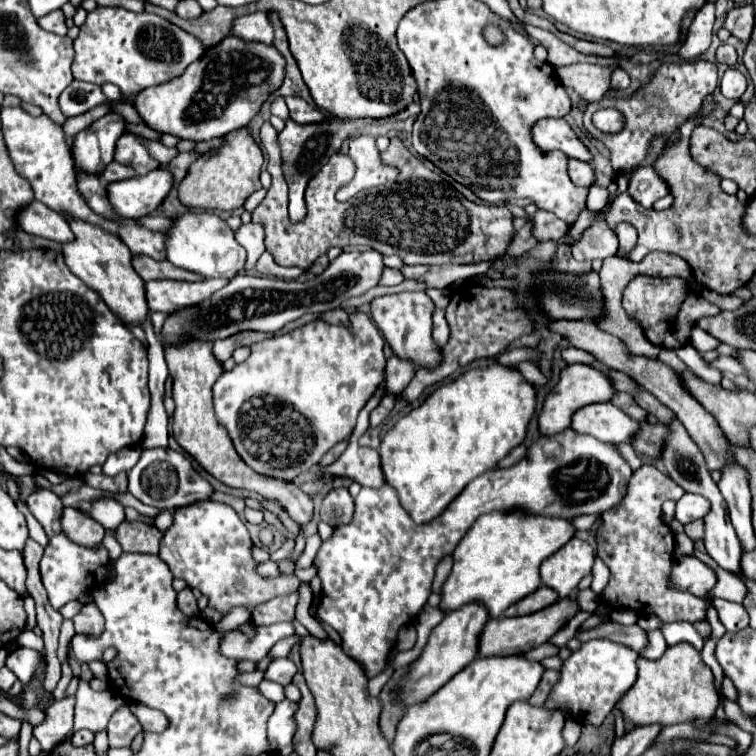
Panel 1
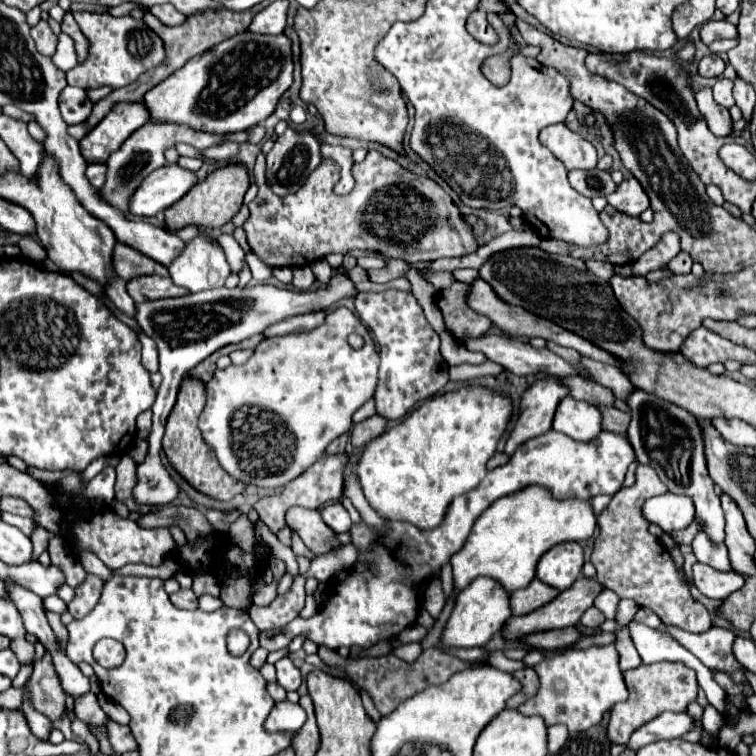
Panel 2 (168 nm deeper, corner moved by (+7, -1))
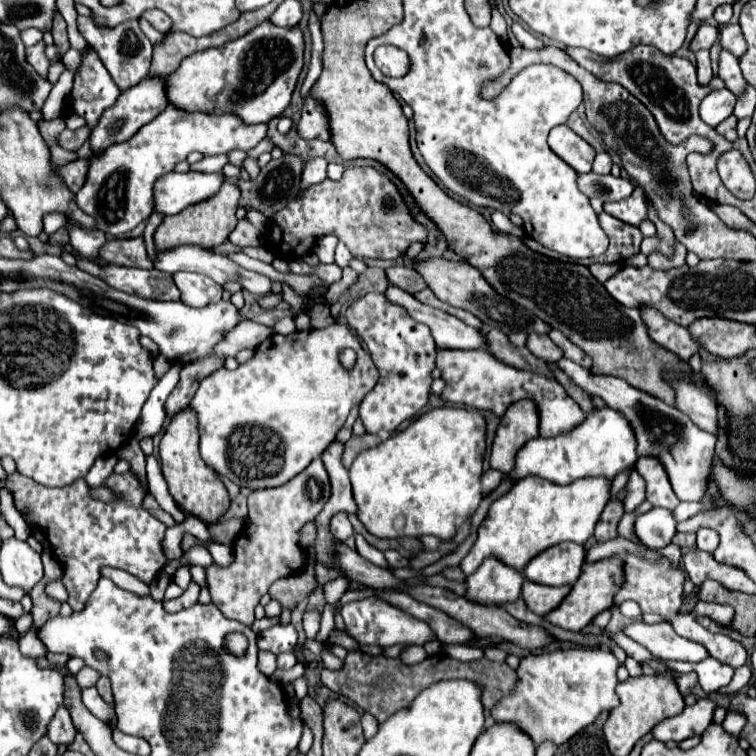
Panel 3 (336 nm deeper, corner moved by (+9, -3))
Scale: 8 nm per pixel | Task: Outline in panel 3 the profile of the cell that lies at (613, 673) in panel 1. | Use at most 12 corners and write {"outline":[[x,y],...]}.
{"outline":[[604,649],[526,655],[490,711],[536,745],[614,709]]}

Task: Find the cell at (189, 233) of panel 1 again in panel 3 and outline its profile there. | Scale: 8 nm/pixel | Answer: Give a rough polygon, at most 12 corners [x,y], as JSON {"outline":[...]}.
{"outline":[[176,273],[182,303],[206,307],[222,299],[222,287],[206,275]]}

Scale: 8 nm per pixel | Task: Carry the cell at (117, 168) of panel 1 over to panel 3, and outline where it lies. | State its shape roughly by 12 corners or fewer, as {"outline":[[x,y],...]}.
{"outline":[[76,159],[58,167],[72,193],[86,181],[88,161]]}

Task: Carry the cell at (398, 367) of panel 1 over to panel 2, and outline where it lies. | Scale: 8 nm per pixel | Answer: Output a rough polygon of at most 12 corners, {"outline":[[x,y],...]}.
{"outline":[[374,397],[366,401],[352,417],[360,423],[376,413]]}

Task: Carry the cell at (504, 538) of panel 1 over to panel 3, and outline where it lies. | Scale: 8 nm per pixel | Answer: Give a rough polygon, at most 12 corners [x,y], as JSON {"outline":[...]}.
{"outline":[[534,475],[492,503],[460,563],[522,571],[556,543],[584,545],[612,481]]}

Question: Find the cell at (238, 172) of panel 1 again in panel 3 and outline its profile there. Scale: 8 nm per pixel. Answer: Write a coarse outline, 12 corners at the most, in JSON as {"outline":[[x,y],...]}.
{"outline":[[226,181],[210,203],[164,217],[158,251],[214,249],[236,225],[240,191]]}

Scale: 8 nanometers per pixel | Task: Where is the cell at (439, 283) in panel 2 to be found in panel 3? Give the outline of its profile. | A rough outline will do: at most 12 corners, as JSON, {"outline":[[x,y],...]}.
{"outline":[[408,265],[388,267],[386,281],[410,295],[426,287]]}

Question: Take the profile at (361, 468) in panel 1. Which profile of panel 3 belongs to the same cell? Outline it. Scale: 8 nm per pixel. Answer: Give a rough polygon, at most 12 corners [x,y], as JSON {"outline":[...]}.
{"outline":[[316,457],[248,495],[234,561],[206,567],[212,603],[244,625],[304,567],[300,529],[330,497]]}

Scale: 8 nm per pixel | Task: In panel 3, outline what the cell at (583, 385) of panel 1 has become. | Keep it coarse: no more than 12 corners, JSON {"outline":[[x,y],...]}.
{"outline":[[532,401],[512,403],[494,435],[490,467],[508,475],[538,437]]}

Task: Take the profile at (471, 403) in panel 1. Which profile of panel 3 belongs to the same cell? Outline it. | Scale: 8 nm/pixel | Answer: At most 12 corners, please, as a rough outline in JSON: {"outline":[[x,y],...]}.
{"outline":[[440,407],[350,467],[380,539],[452,539],[482,501],[486,423]]}

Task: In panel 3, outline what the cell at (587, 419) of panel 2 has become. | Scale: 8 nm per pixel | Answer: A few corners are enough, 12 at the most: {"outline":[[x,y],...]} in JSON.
{"outline":[[438,349],[452,405],[502,417],[532,397],[540,437],[584,419],[556,379],[488,349]]}

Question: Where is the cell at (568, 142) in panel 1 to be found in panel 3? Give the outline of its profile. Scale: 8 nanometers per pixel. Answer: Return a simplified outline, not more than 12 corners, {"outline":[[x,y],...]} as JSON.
{"outline":[[566,125],[550,131],[548,145],[576,173],[590,173],[596,157]]}

